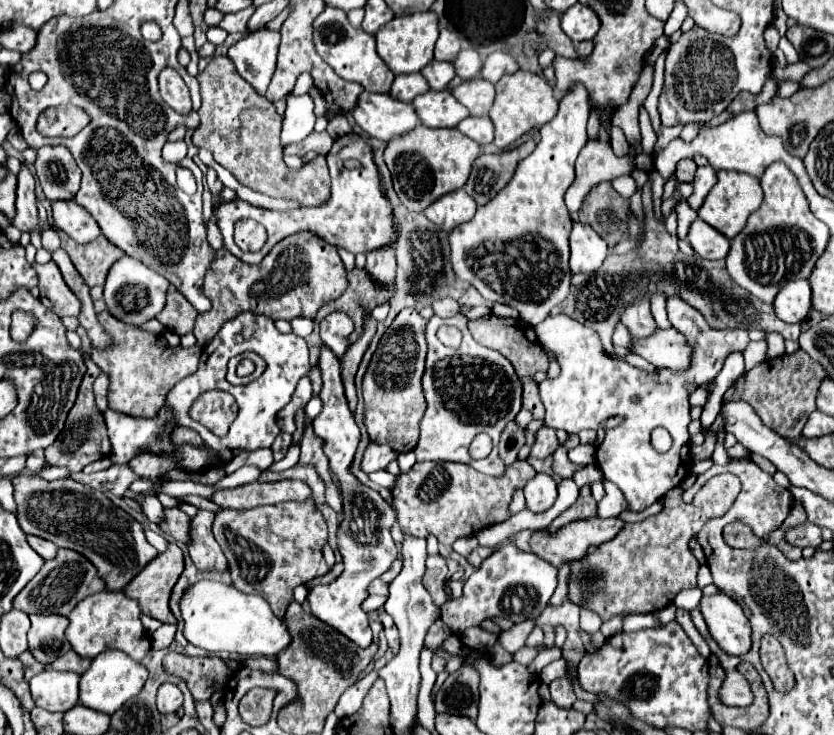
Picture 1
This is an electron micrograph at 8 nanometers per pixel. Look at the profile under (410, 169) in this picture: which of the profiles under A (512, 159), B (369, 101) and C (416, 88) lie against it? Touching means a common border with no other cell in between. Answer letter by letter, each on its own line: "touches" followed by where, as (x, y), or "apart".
A: touches (470, 169)
B: touches (402, 134)
C: apart

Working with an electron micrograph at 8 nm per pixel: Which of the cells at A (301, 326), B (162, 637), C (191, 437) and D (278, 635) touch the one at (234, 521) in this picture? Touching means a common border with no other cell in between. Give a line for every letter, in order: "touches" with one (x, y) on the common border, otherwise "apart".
A: apart
B: apart
C: apart
D: touches (262, 598)

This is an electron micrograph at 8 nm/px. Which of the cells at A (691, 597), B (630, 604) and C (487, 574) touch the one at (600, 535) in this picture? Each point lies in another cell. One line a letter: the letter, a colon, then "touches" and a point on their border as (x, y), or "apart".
A: apart
B: touches (612, 538)
C: touches (544, 558)

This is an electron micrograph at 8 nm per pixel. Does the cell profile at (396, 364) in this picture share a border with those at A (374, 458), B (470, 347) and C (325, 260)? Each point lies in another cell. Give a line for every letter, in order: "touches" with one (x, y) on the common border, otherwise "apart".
A: touches (385, 444)
B: touches (421, 385)
C: apart

